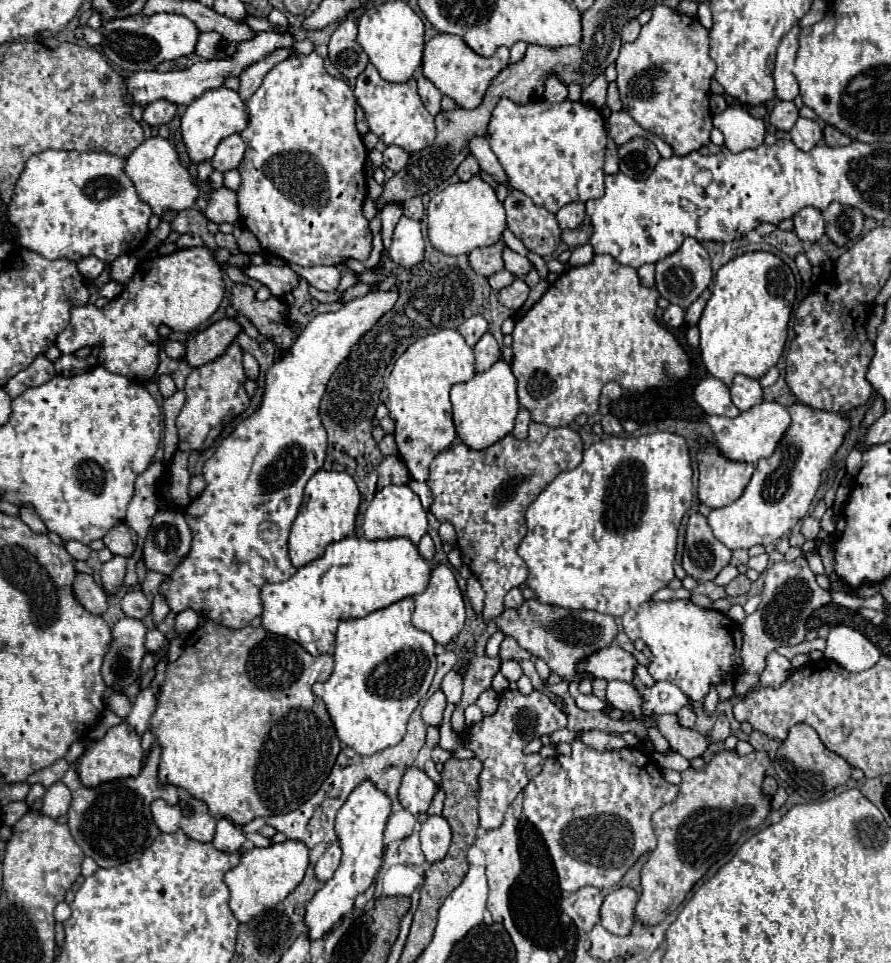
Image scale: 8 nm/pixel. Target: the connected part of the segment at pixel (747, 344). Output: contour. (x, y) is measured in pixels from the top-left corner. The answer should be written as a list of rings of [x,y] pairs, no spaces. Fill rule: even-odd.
[[[770,252],[742,254],[724,264],[716,274],[712,296],[698,322],[700,356],[706,370],[724,384],[732,384],[736,374],[760,380],[782,356],[794,298],[792,270]]]

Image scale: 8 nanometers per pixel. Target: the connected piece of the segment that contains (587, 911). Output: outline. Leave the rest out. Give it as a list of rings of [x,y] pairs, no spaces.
[[[586,886],[586,888],[580,888],[572,894],[568,894],[560,906],[574,920],[578,930],[590,932],[600,922],[602,894],[598,888]]]

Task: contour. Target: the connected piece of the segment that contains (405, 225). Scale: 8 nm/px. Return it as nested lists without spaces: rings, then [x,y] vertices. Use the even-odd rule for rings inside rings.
[[[402,216],[394,228],[390,258],[402,268],[416,266],[424,256],[424,238],[420,232],[420,222]]]

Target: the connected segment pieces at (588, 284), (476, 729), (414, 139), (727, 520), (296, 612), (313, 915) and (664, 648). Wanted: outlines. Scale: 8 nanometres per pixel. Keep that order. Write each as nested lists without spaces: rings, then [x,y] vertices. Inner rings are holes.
[[[608,254],[594,256],[586,266],[568,268],[516,322],[512,332],[512,374],[518,380],[518,402],[532,414],[532,420],[556,428],[568,426],[578,414],[596,414],[600,390],[610,380],[634,394],[682,380],[690,372],[690,362],[676,338],[656,322],[654,312],[658,298],[656,288],[640,286],[634,268],[616,262]]]
[[[506,690],[500,696],[500,706],[494,714],[484,716],[482,722],[468,728],[464,746],[484,764],[480,774],[480,798],[478,814],[484,830],[498,828],[504,820],[506,808],[528,786],[528,782],[542,770],[544,758],[540,754],[524,754],[522,748],[536,736],[552,734],[566,728],[566,714],[542,692],[534,690],[530,696],[522,696],[518,690]]]
[[[368,64],[366,70],[356,80],[354,96],[366,114],[370,130],[386,146],[396,144],[402,150],[406,150],[408,154],[412,154],[412,152],[422,150],[428,144],[432,144],[432,140],[436,136],[434,116],[430,116],[430,112],[424,108],[424,104],[418,96],[418,88],[416,88],[414,78],[410,78],[408,82],[402,82],[402,84],[392,84],[392,82],[382,80],[378,70],[372,64]]]
[[[794,404],[788,410],[792,424],[784,440],[780,440],[770,458],[758,460],[754,476],[744,494],[736,502],[710,510],[708,514],[708,524],[714,536],[730,550],[748,550],[756,544],[776,544],[778,538],[786,536],[798,524],[798,520],[804,518],[820,486],[822,472],[830,466],[834,452],[850,428],[850,422],[836,412],[814,410],[806,404]]]
[[[360,536],[344,538],[332,542],[320,558],[298,568],[290,580],[262,586],[262,626],[272,634],[298,642],[312,656],[334,654],[338,622],[362,618],[402,598],[424,592],[430,570],[430,564],[408,538],[374,542]]]
[[[362,782],[346,800],[346,804],[336,814],[336,834],[342,848],[342,862],[334,876],[314,894],[314,898],[306,906],[304,924],[308,930],[308,938],[320,940],[324,938],[332,926],[354,908],[354,898],[370,888],[374,882],[384,854],[384,826],[390,814],[390,800],[370,782]]]
[[[690,600],[646,602],[640,608],[628,610],[622,616],[622,628],[630,640],[642,638],[646,642],[646,646],[650,648],[652,660],[648,666],[648,672],[656,682],[668,680],[668,682],[676,684],[694,702],[702,702],[706,698],[706,694],[710,692],[710,686],[716,686],[720,700],[736,698],[736,692],[734,692],[736,678],[744,674],[742,654],[740,654],[742,652],[742,630],[740,630],[740,624],[734,622],[732,618],[728,618],[726,614],[722,614],[718,610],[700,608],[700,606],[692,604]]]

